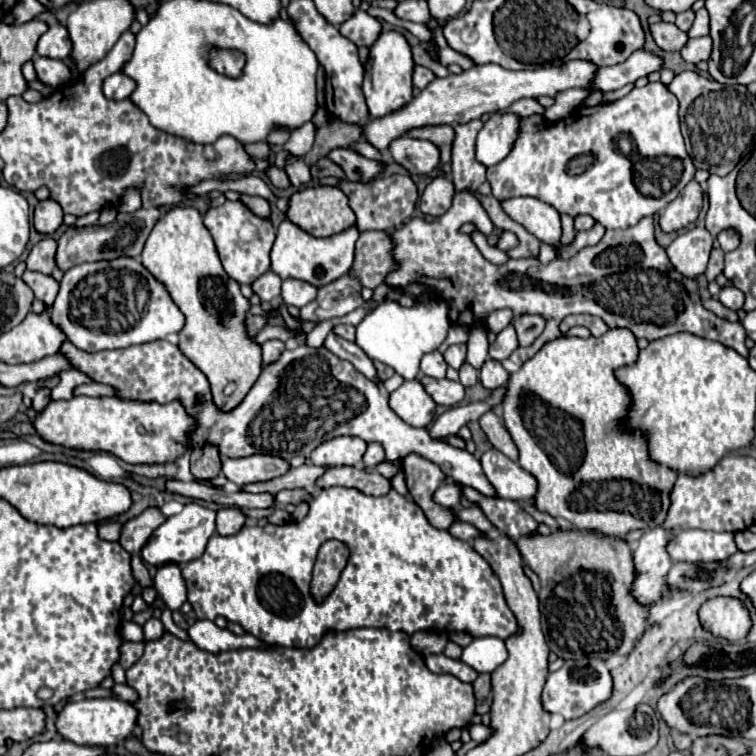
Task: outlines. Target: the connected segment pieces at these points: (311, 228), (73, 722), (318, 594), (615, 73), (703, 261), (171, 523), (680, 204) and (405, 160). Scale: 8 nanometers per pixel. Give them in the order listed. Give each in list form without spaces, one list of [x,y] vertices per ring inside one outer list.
[[[336,186],[304,188],[290,198],[288,220],[312,236],[332,236],[354,226],[346,194]]]
[[[94,698],[94,700],[80,700],[70,702],[62,708],[56,718],[56,730],[62,740],[80,744],[80,746],[102,746],[112,748],[114,744],[122,742],[128,734],[134,732],[136,726],[136,710],[130,702],[122,702],[118,698]]]
[[[328,540],[318,550],[318,558],[316,558],[312,582],[310,582],[310,594],[314,602],[320,604],[322,598],[326,598],[334,590],[346,562],[348,562],[348,548],[342,542]]]
[[[638,50],[636,54],[632,54],[632,58],[628,58],[622,64],[598,68],[590,88],[600,90],[600,92],[612,92],[612,90],[622,88],[624,84],[630,84],[630,82],[634,84],[638,78],[648,76],[650,72],[656,72],[660,68],[662,68],[660,56],[654,56],[646,50]]]
[[[690,228],[688,232],[682,232],[674,238],[674,242],[666,248],[666,254],[672,262],[672,266],[686,278],[698,278],[706,272],[708,256],[712,250],[712,234],[702,228]]]
[[[190,502],[182,508],[180,514],[166,518],[166,522],[152,532],[150,540],[142,548],[142,560],[152,566],[162,566],[168,562],[184,564],[184,562],[196,560],[200,558],[200,554],[204,554],[208,538],[214,534],[214,530],[216,530],[216,514],[196,502]]]
[[[696,180],[688,182],[678,198],[672,200],[660,214],[660,228],[664,232],[676,232],[692,224],[702,210],[702,198],[704,194],[700,184]]]
[[[396,138],[390,152],[398,164],[402,164],[410,174],[430,174],[440,164],[440,150],[428,140],[416,138]]]

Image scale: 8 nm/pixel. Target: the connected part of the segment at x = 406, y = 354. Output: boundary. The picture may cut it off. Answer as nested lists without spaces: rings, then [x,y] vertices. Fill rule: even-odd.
[[[386,298],[356,326],[356,344],[368,354],[370,360],[392,366],[404,380],[414,380],[420,374],[420,358],[438,350],[438,346],[446,340],[448,328],[448,308],[438,298],[418,300],[410,308]]]

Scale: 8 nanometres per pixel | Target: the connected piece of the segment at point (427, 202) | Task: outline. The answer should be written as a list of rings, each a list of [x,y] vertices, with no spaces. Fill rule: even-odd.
[[[436,176],[420,196],[420,210],[424,214],[438,218],[452,206],[452,198],[454,198],[452,180],[446,176]]]

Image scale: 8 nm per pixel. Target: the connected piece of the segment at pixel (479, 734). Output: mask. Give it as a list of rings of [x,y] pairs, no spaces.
[[[474,724],[474,726],[470,726],[470,738],[476,740],[476,742],[484,742],[486,738],[490,738],[488,734],[492,734],[492,732],[494,730],[490,726],[486,726],[486,724]]]

